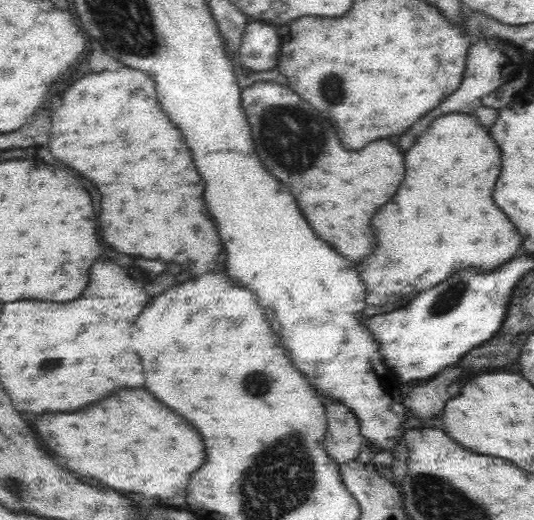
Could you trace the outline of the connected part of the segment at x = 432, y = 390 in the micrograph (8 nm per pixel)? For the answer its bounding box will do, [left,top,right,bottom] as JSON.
[400,367,461,422]

